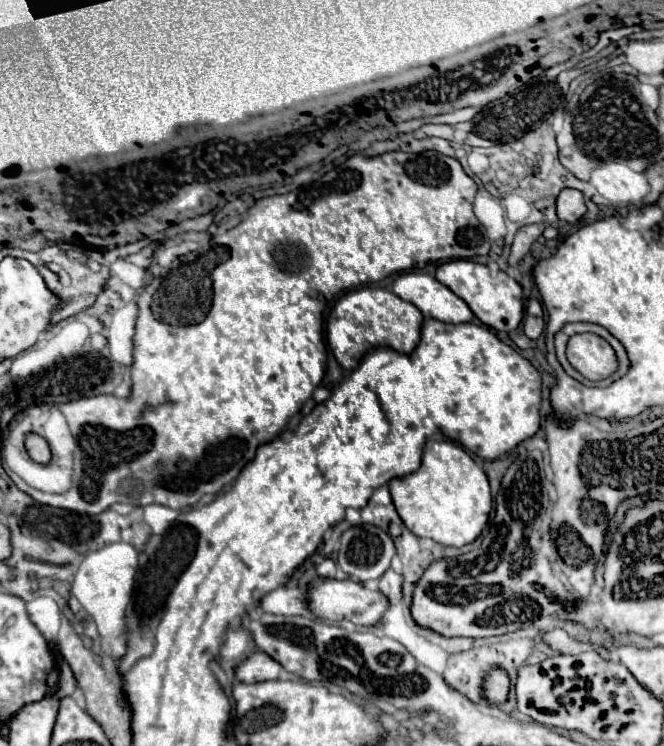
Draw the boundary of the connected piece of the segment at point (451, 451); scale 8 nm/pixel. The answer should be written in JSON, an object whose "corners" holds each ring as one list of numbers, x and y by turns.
{"corners":[[448,439,427,441,421,467,407,477,391,479,389,489,405,527,417,537,427,537,441,545,469,545,489,521,493,497,487,475,463,447]]}

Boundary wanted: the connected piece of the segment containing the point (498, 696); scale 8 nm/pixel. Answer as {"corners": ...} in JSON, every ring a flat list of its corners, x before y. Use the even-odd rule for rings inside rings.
{"corners":[[493,667,483,679,483,699,489,705,503,705,509,699,511,679,509,673,501,667]]}

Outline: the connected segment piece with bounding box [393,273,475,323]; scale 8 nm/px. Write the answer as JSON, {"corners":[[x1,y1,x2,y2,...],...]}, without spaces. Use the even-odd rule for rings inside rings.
{"corners":[[403,273,393,283,395,295,413,303,425,317,443,323,469,323,475,315,447,285,427,273]]}

